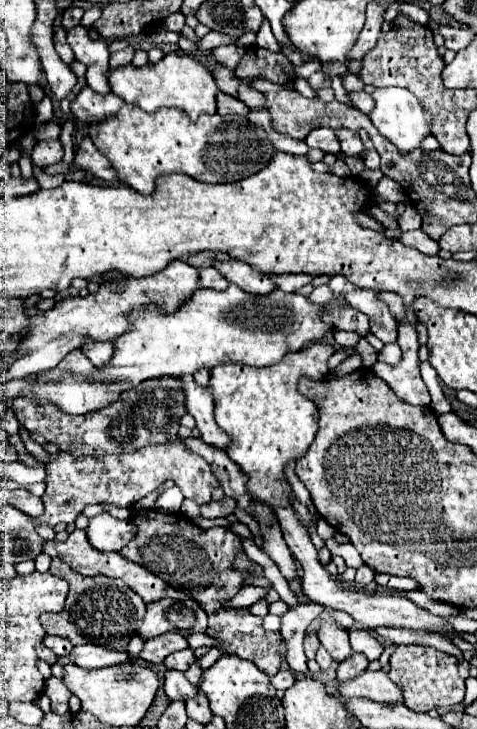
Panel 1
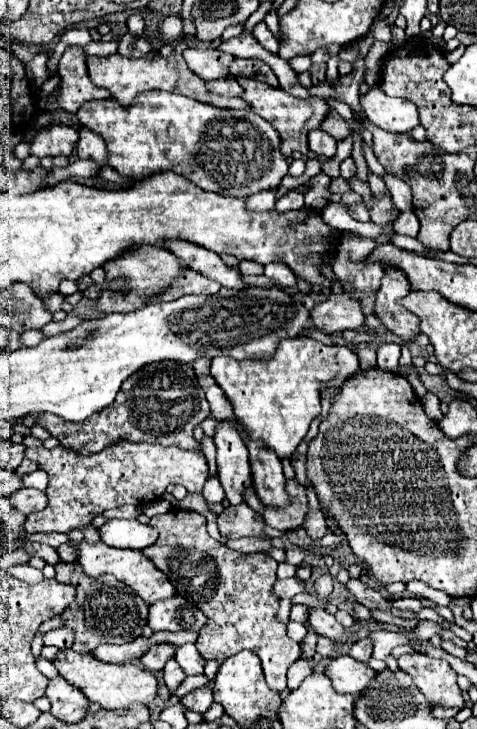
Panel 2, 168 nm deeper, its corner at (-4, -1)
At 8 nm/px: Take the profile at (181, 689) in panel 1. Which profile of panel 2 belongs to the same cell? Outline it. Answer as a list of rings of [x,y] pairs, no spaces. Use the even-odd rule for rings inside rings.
[[[172,658],[172,660],[166,662],[166,666],[164,666],[162,672],[164,672],[164,680],[166,680],[166,686],[168,686],[170,694],[174,694],[176,688],[178,688],[178,686],[184,682],[184,678],[186,678],[184,670],[180,670],[178,664],[176,664],[176,660]]]

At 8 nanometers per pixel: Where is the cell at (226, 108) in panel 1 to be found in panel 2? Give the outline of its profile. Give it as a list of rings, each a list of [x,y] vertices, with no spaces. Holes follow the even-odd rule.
[[[226,76],[226,78],[220,78],[220,80],[210,80],[206,82],[206,88],[212,92],[212,94],[222,94],[222,96],[240,96],[242,94],[242,86],[236,82],[234,76]]]

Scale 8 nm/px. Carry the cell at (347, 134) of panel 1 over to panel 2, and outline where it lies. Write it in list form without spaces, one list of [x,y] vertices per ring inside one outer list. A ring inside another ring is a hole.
[[[332,110],[332,112],[328,112],[328,118],[320,124],[320,128],[324,130],[324,132],[328,132],[330,136],[334,136],[336,140],[344,140],[346,136],[350,136],[352,134],[352,130],[350,130],[350,126]]]

